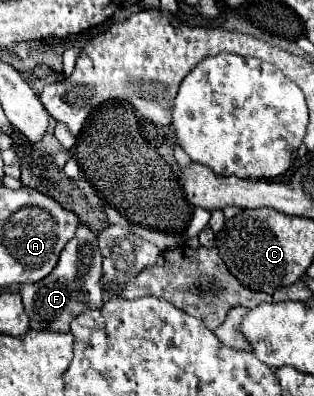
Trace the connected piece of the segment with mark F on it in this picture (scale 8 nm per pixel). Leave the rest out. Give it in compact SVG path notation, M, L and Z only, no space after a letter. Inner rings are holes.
M80 223L74 239L66 243L58 267L54 267L54 271L46 279L20 287L20 295L26 313L30 317L30 329L64 331L64 333L70 331L70 321L76 315L80 315L88 307L92 309L102 307L104 299L102 299L100 277L102 277L102 255L100 255L96 233L88 225Z

